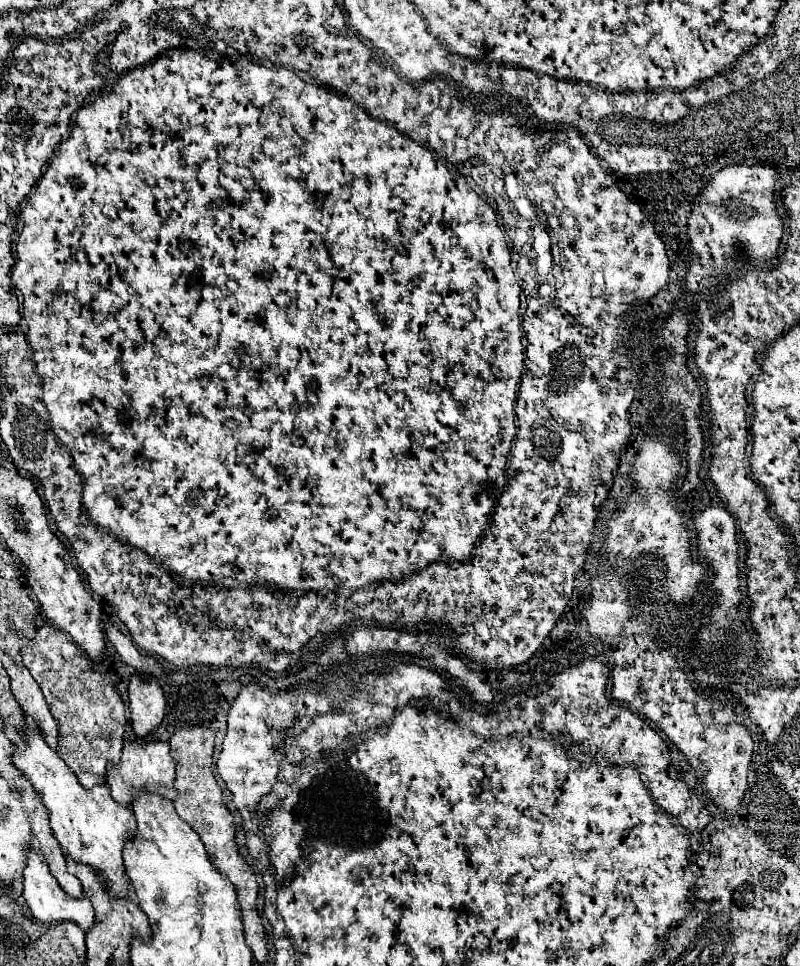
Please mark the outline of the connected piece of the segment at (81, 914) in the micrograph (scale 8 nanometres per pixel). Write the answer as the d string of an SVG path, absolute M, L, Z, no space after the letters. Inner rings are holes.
M29 849L27 855L27 867L23 871L23 897L31 909L31 915L41 921L41 923L61 923L61 921L71 921L75 925L79 925L83 929L83 933L87 933L93 927L93 905L89 899L73 899L69 897L59 885L57 879L49 873L49 867L45 863L45 857L41 853L37 853L35 849Z

